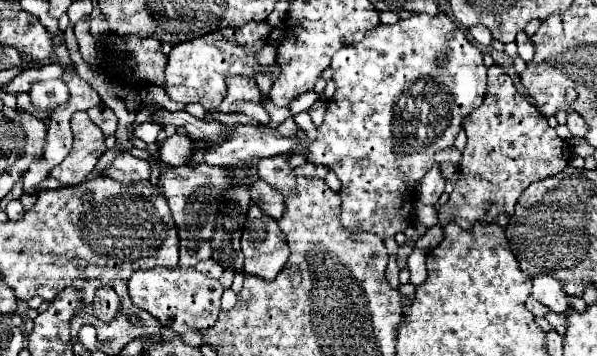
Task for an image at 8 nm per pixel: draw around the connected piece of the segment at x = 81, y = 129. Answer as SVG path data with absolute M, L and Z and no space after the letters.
M85 111L74 113L70 124L73 133L71 153L49 175L65 185L79 185L95 169L107 147L103 131Z

